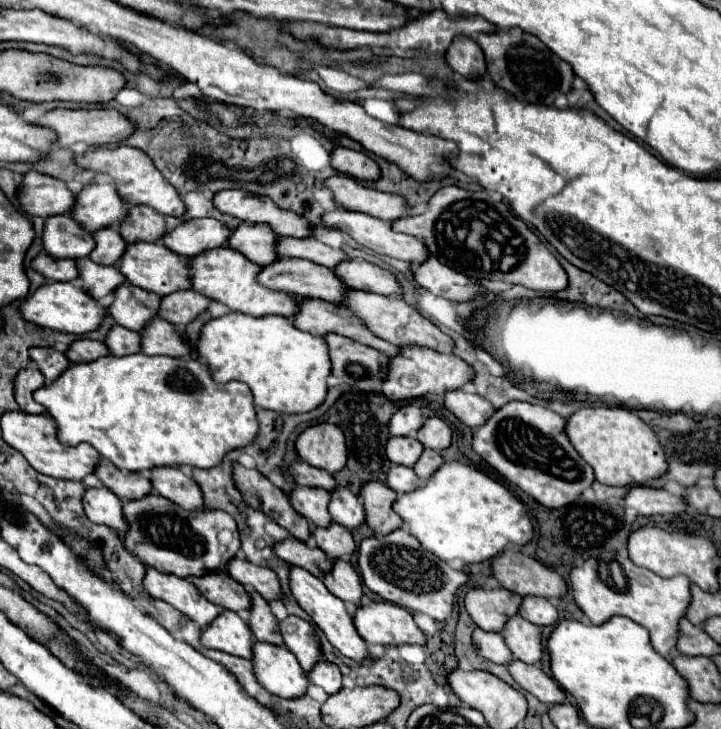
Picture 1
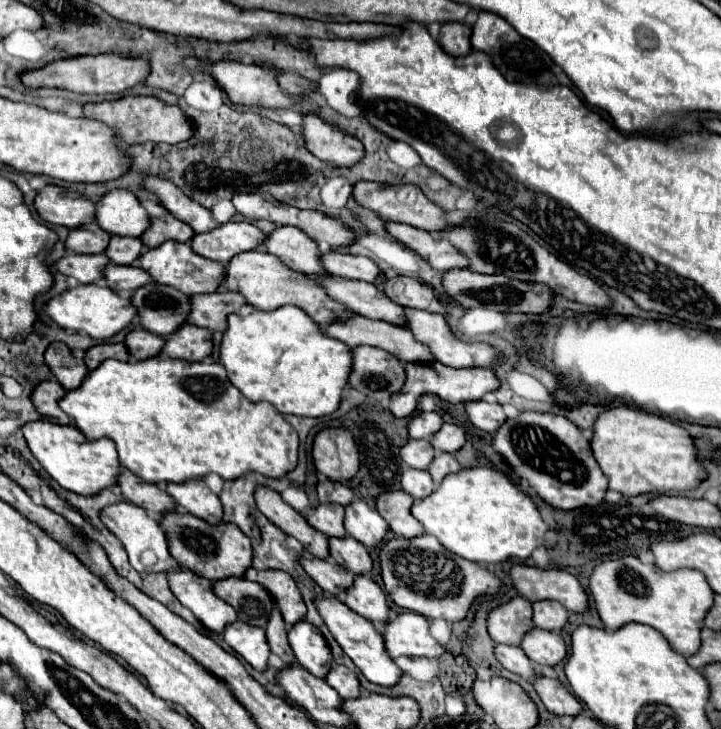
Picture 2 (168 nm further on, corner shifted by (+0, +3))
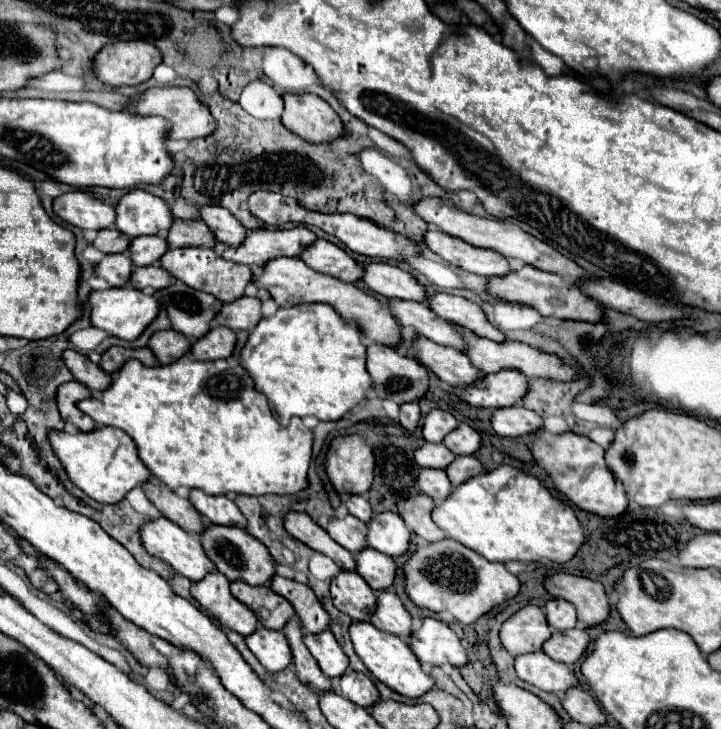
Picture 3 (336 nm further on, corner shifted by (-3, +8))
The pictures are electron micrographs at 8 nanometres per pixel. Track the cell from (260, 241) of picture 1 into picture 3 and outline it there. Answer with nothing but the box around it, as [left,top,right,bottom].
[300,239,364,283]

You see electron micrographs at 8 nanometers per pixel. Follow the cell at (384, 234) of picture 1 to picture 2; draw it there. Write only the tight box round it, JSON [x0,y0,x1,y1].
[385,222,467,272]

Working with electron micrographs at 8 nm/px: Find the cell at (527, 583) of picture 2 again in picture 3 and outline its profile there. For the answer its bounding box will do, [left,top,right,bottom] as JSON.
[544,573,610,629]

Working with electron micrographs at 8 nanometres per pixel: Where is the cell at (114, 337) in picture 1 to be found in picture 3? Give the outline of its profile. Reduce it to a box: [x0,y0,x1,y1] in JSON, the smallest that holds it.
[148,329,192,365]

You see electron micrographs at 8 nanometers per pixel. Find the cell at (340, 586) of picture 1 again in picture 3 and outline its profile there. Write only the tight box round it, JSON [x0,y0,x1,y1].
[370,591,412,637]

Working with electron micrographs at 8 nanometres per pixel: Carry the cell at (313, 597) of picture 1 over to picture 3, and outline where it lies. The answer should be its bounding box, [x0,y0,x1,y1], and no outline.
[350,623,434,699]

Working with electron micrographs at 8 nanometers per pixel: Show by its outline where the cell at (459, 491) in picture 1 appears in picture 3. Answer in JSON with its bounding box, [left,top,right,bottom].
[432,465,586,563]

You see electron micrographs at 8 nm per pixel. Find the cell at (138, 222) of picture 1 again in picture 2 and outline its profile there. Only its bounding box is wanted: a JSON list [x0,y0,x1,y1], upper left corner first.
[141,212,193,248]

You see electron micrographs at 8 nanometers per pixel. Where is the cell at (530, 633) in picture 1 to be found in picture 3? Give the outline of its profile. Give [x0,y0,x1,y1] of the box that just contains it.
[544,629,590,665]

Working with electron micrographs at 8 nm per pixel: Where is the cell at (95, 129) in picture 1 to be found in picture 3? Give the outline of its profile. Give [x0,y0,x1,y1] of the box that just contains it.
[134,87,216,139]

